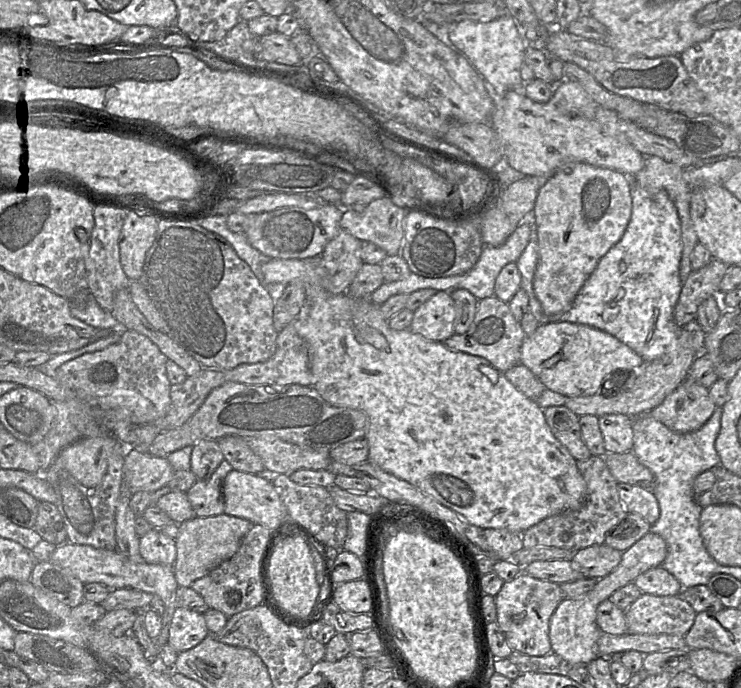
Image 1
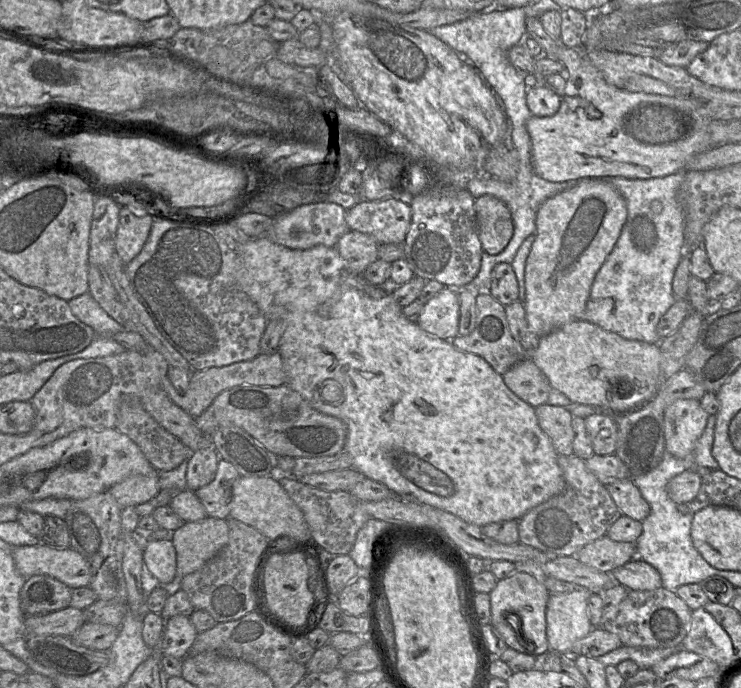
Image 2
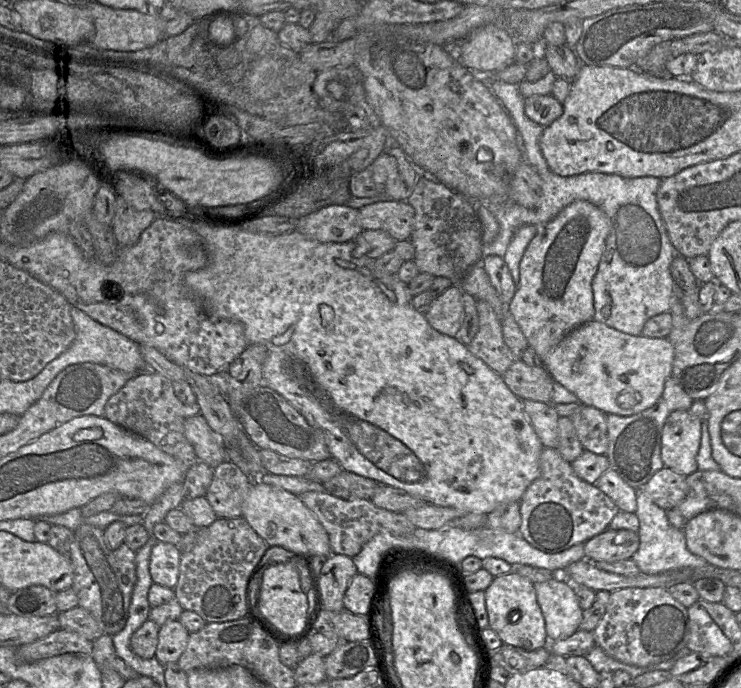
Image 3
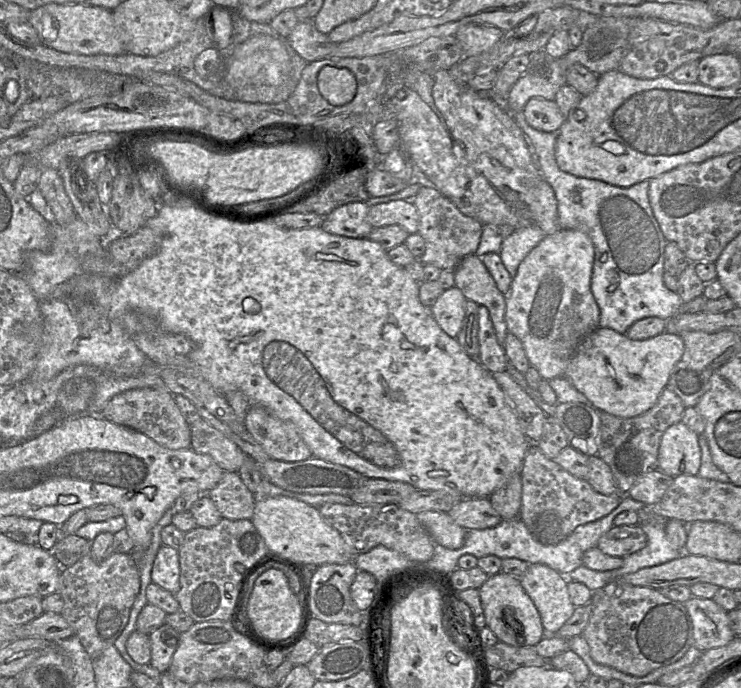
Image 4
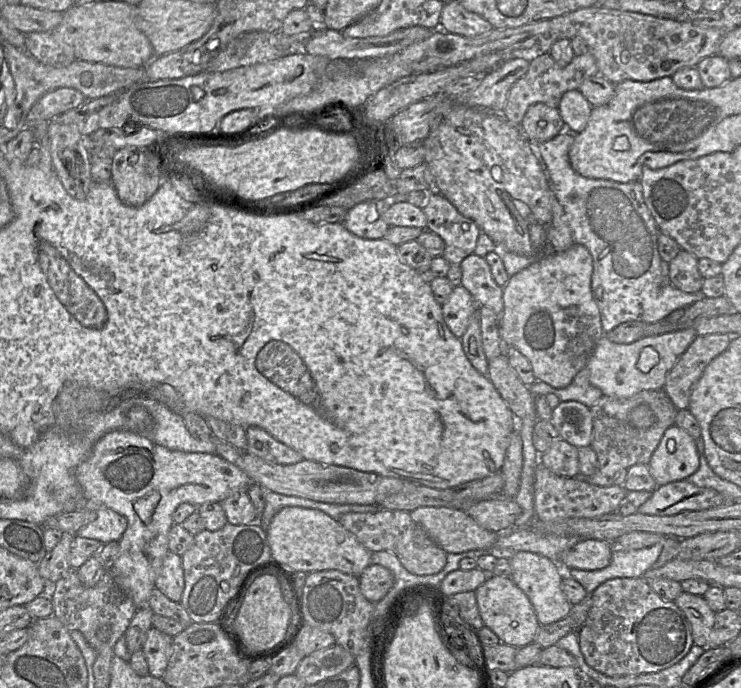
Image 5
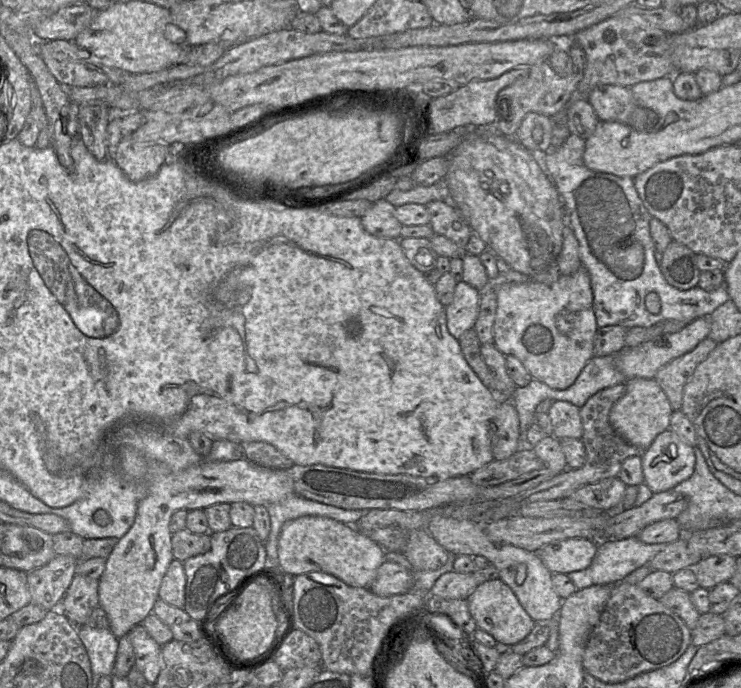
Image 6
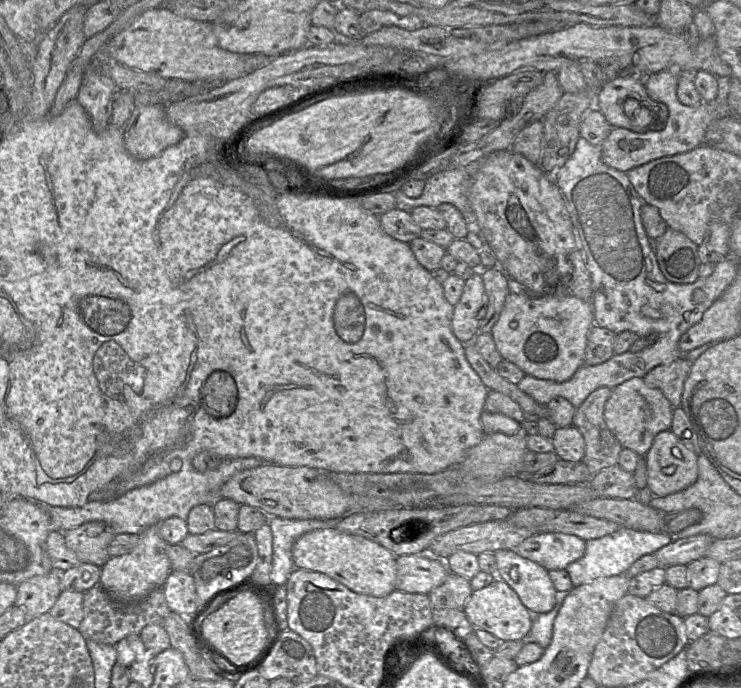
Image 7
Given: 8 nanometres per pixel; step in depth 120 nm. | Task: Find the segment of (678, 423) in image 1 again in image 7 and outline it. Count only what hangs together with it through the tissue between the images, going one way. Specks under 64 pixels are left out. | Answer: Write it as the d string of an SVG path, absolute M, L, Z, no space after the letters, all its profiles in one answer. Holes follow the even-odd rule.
M671 430L656 435L644 458L647 488L655 497L684 490L698 479L698 455L682 444Z

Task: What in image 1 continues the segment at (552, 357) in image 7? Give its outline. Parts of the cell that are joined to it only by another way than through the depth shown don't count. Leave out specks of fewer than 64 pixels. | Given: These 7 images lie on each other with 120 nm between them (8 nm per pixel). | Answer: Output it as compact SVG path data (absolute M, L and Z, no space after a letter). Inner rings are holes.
M574 162L548 179L533 208L534 238L539 246L533 289L546 316L571 308L600 259L623 237L631 213L631 180L619 171Z

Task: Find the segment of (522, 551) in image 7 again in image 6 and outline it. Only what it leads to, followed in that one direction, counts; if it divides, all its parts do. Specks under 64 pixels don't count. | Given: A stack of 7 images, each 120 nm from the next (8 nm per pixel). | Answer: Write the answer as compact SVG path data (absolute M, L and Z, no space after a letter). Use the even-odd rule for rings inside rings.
M571 538L549 544L537 553L544 565L554 574L580 571L588 568L598 544L585 538Z

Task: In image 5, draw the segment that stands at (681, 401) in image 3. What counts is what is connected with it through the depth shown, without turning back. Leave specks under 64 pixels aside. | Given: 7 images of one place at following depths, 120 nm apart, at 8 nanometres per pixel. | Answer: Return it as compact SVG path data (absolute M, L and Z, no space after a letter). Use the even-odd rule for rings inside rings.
M663 388L643 390L630 398L623 399L602 395L590 409L593 418L593 435L590 446L597 455L599 468L589 477L579 475L569 478L584 479L598 486L623 486L631 466L648 465L666 430L675 425L678 412ZM640 404L648 404L657 417L656 422L647 429L636 428L629 421L631 410Z

